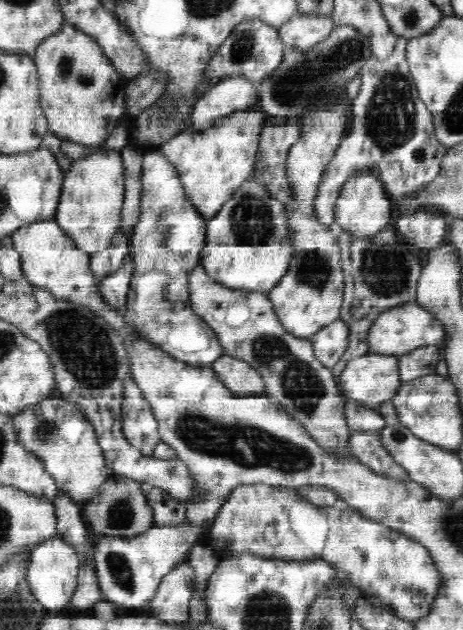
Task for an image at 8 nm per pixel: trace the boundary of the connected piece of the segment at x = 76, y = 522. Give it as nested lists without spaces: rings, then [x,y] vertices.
[[[58,488],[55,494],[55,515],[57,520],[57,536],[75,546],[80,558],[86,556],[87,525],[82,520],[82,506],[70,498],[66,489]]]

